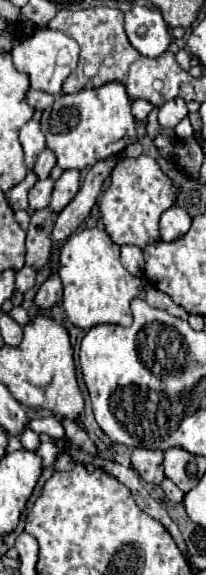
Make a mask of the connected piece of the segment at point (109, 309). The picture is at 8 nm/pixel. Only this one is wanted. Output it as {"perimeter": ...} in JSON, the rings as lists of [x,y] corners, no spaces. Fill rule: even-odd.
{"perimeter":[[[98,227],[82,229],[66,241],[60,251],[58,273],[64,285],[62,307],[66,311],[66,317],[70,319],[70,323],[84,331],[102,323],[128,327],[132,323],[130,301],[140,291],[146,291],[150,287],[146,279],[140,279],[122,267],[120,247],[110,239],[106,231]]]}

